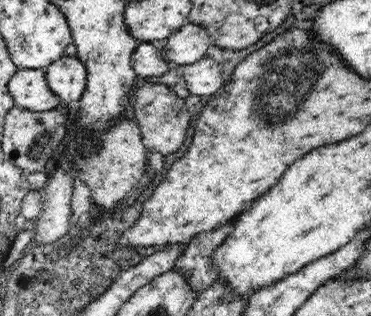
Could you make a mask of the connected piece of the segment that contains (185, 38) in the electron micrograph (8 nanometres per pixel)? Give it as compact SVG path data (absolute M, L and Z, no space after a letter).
M188 24L179 28L166 38L164 58L176 64L194 64L197 60L206 57L210 46L210 34L206 28L198 24Z

